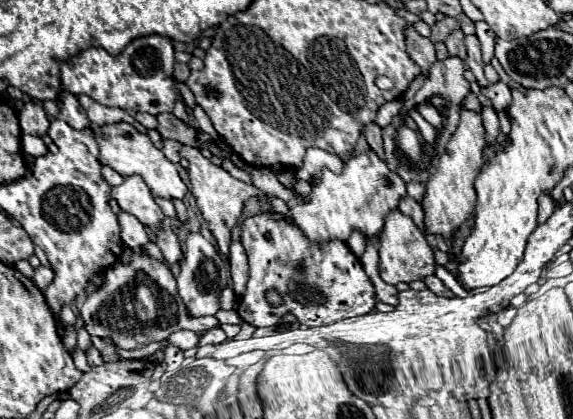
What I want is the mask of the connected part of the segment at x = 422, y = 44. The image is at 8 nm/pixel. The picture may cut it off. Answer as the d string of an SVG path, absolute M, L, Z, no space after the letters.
M409 26L409 30L407 30L407 50L409 50L409 56L419 64L419 68L421 68L423 74L437 60L435 58L435 46L433 46L433 42L429 38L419 36L413 26Z

